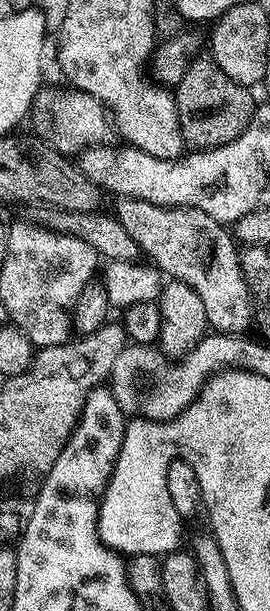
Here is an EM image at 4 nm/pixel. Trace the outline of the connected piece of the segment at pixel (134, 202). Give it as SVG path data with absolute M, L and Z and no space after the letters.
M122 197L116 202L117 210L115 216L117 220L127 227L127 235L135 239L135 243L140 247L142 254L147 258L153 257L152 264L166 278L175 281L186 281L192 287L199 299L203 299L203 307L207 311L209 329L219 333L244 334L245 329L251 325L251 298L249 288L241 274L241 258L238 246L235 244L235 237L229 233L224 224L211 215L207 215L198 209L175 209L167 205L156 205L147 201L140 201L134 197Z

